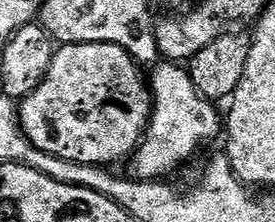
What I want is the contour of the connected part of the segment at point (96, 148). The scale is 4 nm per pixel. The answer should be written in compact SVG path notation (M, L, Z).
M91 42L79 43L78 45L64 45L56 50L51 59L51 67L47 71L47 75L43 79L43 83L39 83L39 87L35 87L35 91L31 91L31 95L20 98L19 101L19 120L21 123L21 131L27 135L27 139L39 151L55 155L64 161L74 161L77 165L99 165L102 167L112 166L112 161L121 161L137 152L137 146L141 143L141 138L145 135L145 130L149 127L149 116L153 114L153 95L147 88L147 77L143 74L142 66L133 60L131 54L123 47L113 45L111 42Z

